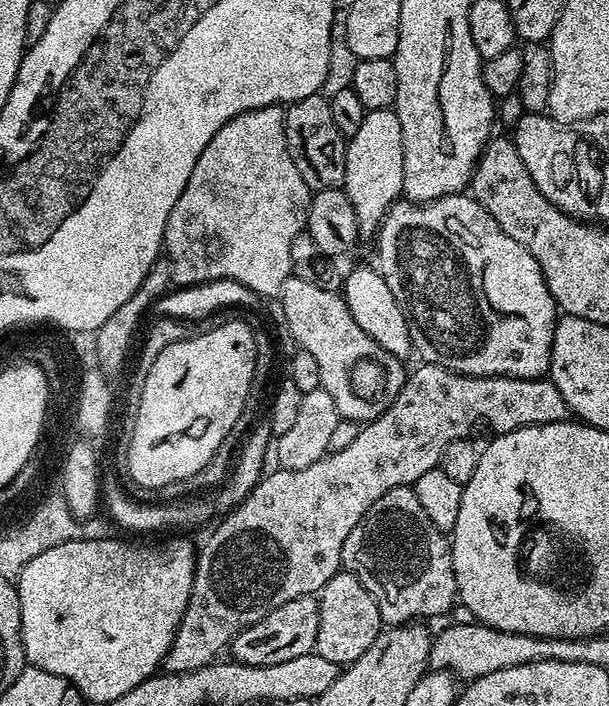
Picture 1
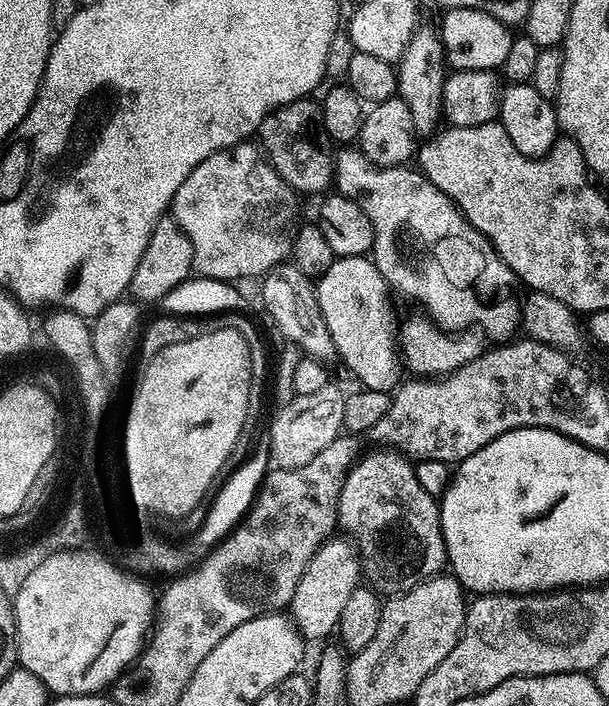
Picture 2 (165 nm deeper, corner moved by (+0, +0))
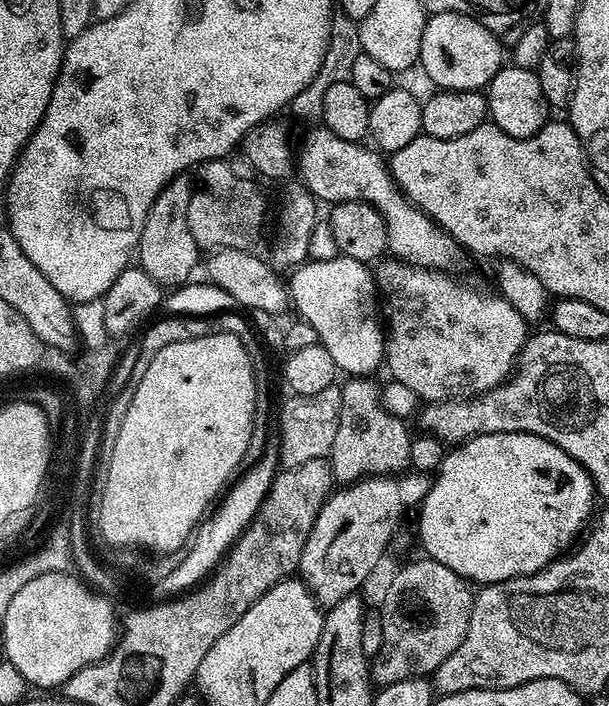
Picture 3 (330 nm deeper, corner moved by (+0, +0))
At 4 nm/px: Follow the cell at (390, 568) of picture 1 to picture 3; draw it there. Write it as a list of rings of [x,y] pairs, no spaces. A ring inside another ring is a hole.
[[[358,376],[345,380],[345,384],[339,385],[338,434],[334,434],[330,453],[333,477],[340,482],[351,482],[365,476],[396,474],[407,469],[412,441],[409,425],[384,409],[380,401],[381,385],[375,384],[375,379]]]

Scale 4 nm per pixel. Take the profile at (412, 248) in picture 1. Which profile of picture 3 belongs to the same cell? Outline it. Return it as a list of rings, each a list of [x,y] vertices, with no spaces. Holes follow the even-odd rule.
[[[323,126],[310,129],[304,136],[300,156],[298,152],[298,172],[300,168],[301,176],[299,179],[317,201],[362,200],[374,205],[386,222],[388,252],[395,259],[425,266],[440,262],[436,260],[444,256],[446,233],[435,221],[428,219],[419,208],[408,203],[392,179],[385,157],[379,151],[371,147],[363,148],[364,146],[360,142],[338,138],[338,134]]]

